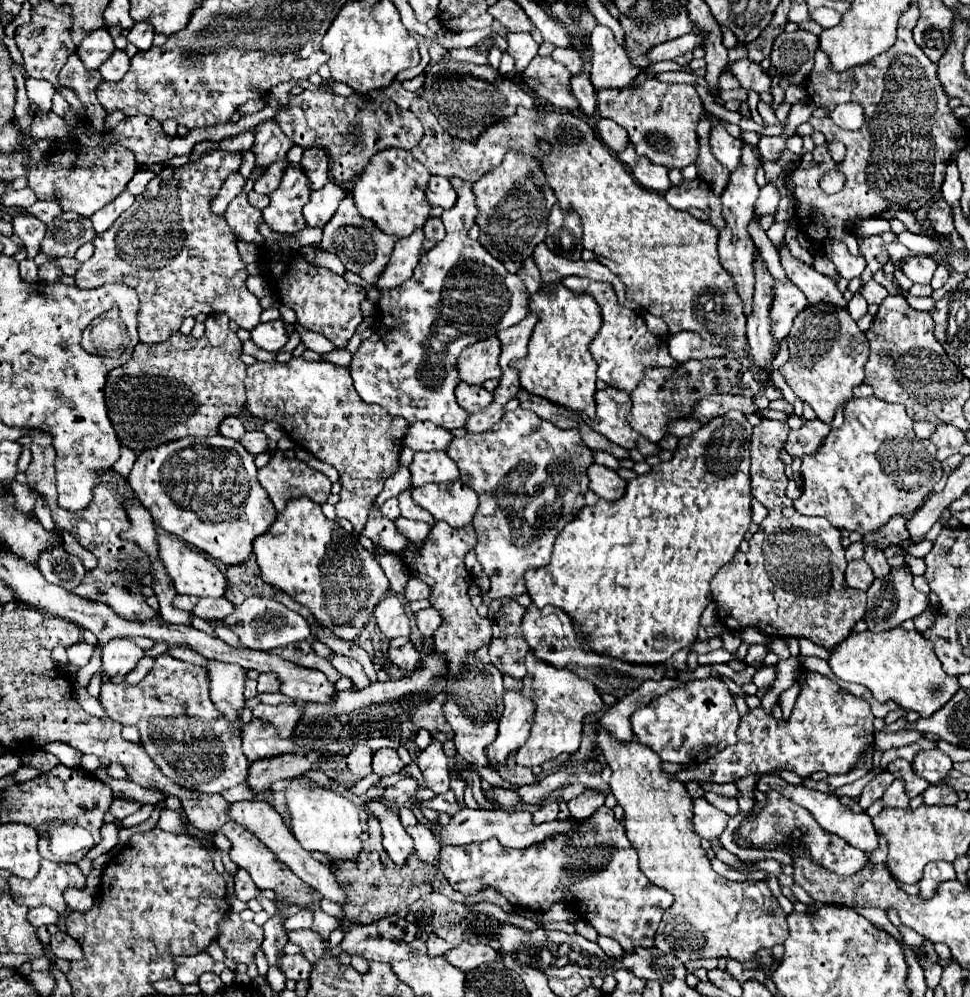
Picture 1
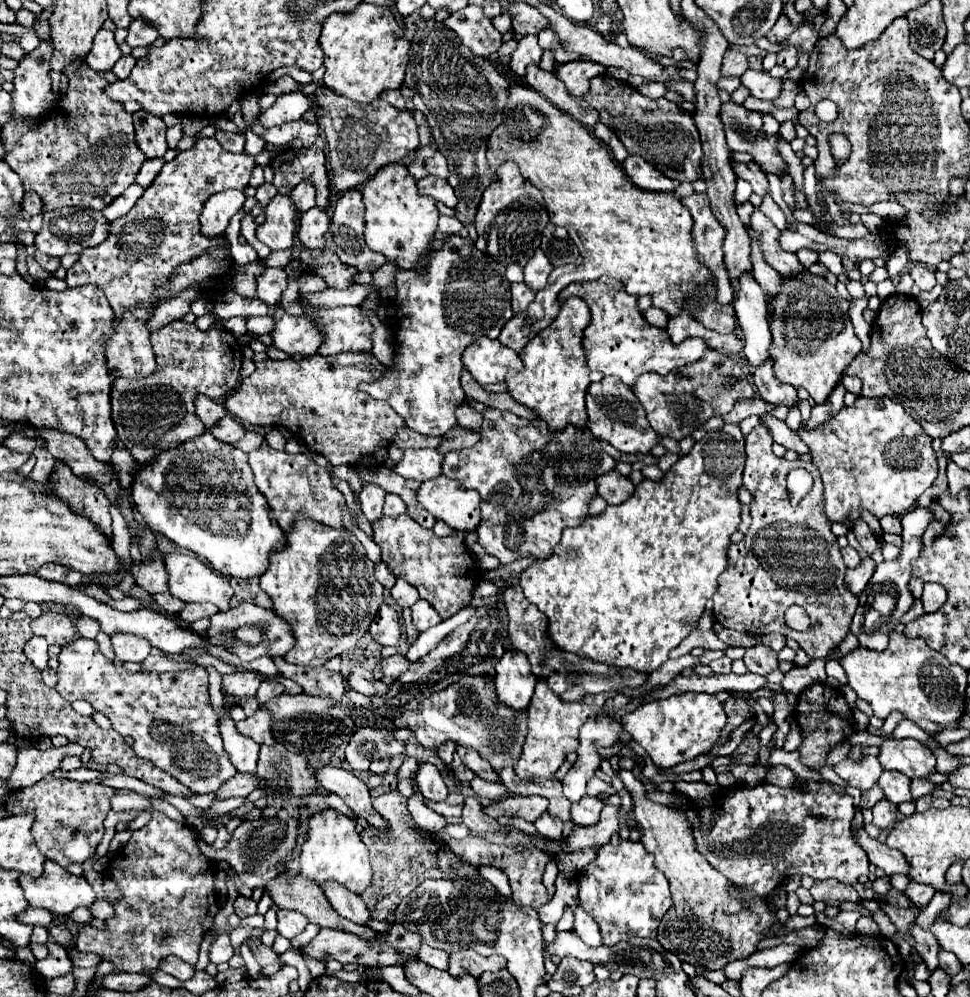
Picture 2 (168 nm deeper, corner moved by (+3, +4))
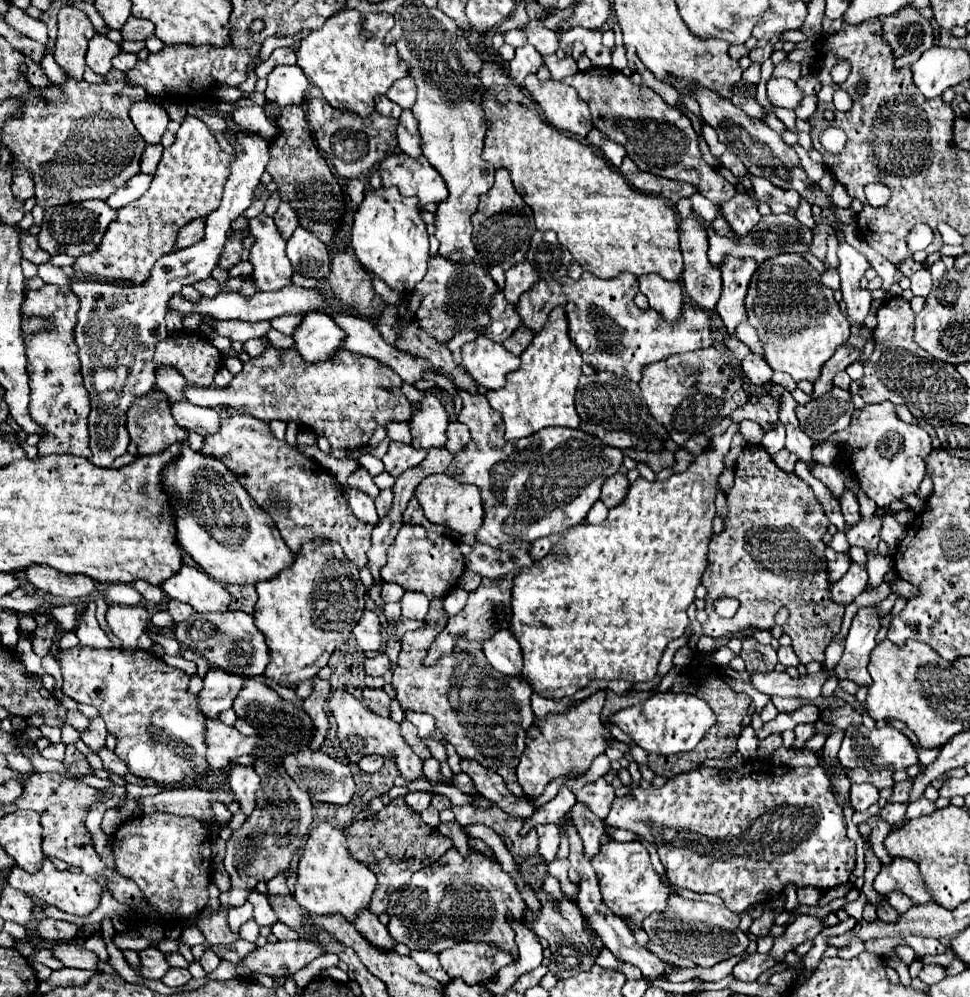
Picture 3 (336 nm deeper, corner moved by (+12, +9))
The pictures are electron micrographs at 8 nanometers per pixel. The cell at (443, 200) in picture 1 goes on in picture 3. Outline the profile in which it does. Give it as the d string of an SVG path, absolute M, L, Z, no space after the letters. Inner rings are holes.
M394 152L378 164L382 186L396 186L402 196L416 196L418 208L428 202L440 204L448 198L448 188L438 170L424 158L412 158L404 152Z

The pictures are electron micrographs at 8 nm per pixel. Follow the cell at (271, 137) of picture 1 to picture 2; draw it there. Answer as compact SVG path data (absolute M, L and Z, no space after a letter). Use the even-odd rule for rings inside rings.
M287 93L283 97L279 97L269 109L261 111L257 121L265 129L271 129L275 125L299 119L307 109L309 109L309 99L303 93Z

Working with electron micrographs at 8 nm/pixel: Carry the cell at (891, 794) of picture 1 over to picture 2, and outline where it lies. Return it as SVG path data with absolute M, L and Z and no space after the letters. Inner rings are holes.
M881 799L871 811L873 811L873 825L877 825L879 829L887 829L901 817L897 805L893 805L889 799Z

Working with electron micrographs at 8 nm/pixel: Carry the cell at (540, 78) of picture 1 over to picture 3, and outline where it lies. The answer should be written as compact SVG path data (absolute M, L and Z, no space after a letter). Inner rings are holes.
M528 76L526 90L532 100L542 108L544 118L560 132L568 132L576 138L586 138L592 130L592 116L588 104L578 96L572 86L566 86L556 80L538 80Z

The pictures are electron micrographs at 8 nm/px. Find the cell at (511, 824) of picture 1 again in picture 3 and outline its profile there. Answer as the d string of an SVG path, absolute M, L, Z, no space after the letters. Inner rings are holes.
M754 760L754 762L744 762L744 766L740 768L700 768L700 770L684 772L680 776L666 780L662 788L632 788L624 798L616 798L612 802L612 810L606 818L606 824L636 832L642 840L650 842L658 850L666 876L670 878L672 884L676 884L678 888L700 892L700 894L716 894L726 902L726 906L732 912L738 912L738 914L746 912L752 904L760 904L760 902L770 900L776 894L782 894L788 884L794 884L796 888L804 888L804 886L816 886L822 890L836 888L848 882L854 870L854 864L856 864L856 844L848 840L846 836L846 822L844 822L842 808L836 804L836 798L832 796L832 790L830 790L830 780L820 766L786 768L786 766L774 764L772 760Z

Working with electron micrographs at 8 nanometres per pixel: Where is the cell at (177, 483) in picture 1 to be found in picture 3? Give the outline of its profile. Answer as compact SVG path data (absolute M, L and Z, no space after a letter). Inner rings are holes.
M186 440L182 442L182 456L164 470L162 486L168 494L172 494L172 508L176 512L178 530L176 536L180 548L184 548L192 556L192 560L214 580L224 584L256 584L262 580L272 580L294 562L294 552L284 544L278 528L274 526L274 520L244 492L236 476L228 472L228 468L220 464L220 460L204 458L200 456L200 452L190 450Z

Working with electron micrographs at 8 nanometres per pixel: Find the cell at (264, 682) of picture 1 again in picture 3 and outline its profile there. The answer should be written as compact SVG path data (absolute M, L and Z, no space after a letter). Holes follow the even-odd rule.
M210 668L204 678L204 688L198 694L200 712L210 720L218 720L220 712L232 708L232 700L238 696L242 684L244 678L220 672L218 668Z

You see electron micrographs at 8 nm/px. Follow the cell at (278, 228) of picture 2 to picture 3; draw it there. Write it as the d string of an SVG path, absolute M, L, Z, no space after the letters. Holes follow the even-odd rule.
M250 218L248 228L256 238L250 250L256 288L260 292L272 292L290 286L294 268L286 256L286 240L282 240L274 218Z

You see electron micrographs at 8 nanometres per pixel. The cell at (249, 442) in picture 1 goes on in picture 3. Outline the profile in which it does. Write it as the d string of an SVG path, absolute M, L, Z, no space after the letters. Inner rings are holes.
M186 400L170 402L170 408L178 426L186 430L194 430L200 436L206 436L208 432L216 432L216 428L220 428L220 416L212 408L194 406L194 404L188 404Z

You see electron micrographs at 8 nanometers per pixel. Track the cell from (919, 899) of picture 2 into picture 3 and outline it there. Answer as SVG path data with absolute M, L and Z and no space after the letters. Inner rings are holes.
M892 892L892 896L888 896L888 904L898 914L904 914L908 908L912 908L912 900L908 900L908 896L904 896L902 892Z

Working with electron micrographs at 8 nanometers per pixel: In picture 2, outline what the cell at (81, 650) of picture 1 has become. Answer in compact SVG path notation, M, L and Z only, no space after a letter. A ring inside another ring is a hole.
M79 637L59 653L59 681L55 689L70 703L87 699L93 709L101 711L123 737L133 737L137 757L153 761L193 793L215 793L237 769L229 763L219 729L217 711L209 701L209 681L203 665L187 671L167 673L129 673L113 667L93 639Z

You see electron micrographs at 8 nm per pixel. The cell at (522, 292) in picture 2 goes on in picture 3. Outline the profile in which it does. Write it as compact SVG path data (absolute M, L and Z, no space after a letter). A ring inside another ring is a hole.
M498 292L492 298L490 324L486 326L486 336L494 342L504 342L520 326L520 316L516 316L516 306L506 304L506 300L502 296L504 294Z

